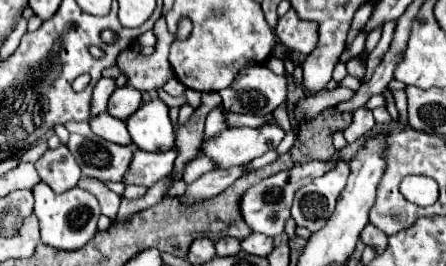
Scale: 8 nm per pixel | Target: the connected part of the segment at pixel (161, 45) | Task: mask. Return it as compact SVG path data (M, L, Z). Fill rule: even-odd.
M183 17L175 34L166 29L166 21L158 19L152 29L157 42L154 55L144 57L136 55L132 49L126 49L126 53L118 55L118 67L128 75L128 85L136 87L138 91L152 91L164 87L168 79L174 77L174 71L168 63L168 49L172 41L186 39L192 31L192 23L189 18Z

